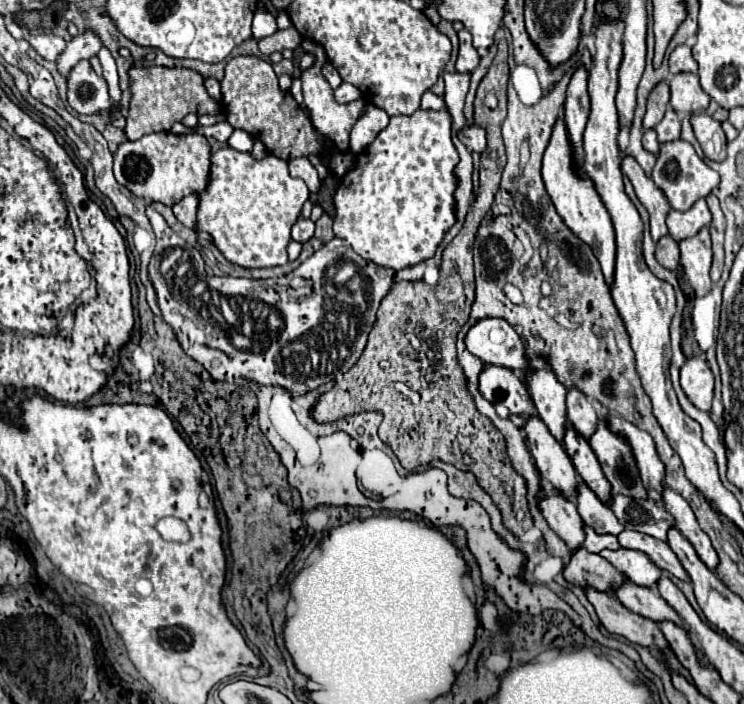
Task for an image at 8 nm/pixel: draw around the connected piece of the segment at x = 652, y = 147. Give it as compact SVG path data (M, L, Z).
M650 128L650 130L646 130L646 132L644 132L642 144L644 144L644 148L646 148L648 152L652 152L652 154L658 154L660 142L656 140L656 130L654 130L654 128Z

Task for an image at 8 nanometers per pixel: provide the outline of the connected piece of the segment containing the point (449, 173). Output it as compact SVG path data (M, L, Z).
M416 110L412 116L392 116L390 124L374 138L374 142L356 156L352 170L348 170L342 178L340 178L340 186L336 190L336 216L334 216L334 234L342 240L346 240L352 250L362 256L368 262L374 262L378 266L386 266L392 270L402 270L414 264L420 264L428 258L432 258L438 250L438 244L442 242L444 234L454 226L456 222L456 200L454 200L454 192L458 188L458 178L454 176L454 168L460 162L456 146L452 142L452 116L448 114L448 110Z

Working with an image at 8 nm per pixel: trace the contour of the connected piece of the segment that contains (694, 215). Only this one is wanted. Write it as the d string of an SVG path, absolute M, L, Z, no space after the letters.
M698 200L698 204L694 204L694 208L690 208L690 212L670 212L668 214L668 230L670 236L676 242L682 242L686 238L696 236L704 226L708 226L712 220L712 214L706 206L706 200Z

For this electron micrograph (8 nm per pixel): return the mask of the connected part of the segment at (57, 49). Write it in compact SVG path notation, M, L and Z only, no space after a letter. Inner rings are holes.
M42 34L42 36L28 36L30 46L48 62L56 62L62 50L66 48L64 38L54 36L54 34Z

